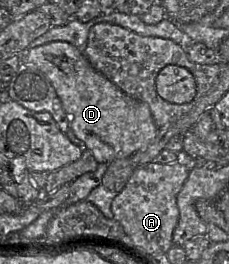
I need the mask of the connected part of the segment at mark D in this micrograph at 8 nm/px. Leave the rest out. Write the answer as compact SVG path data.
M53 41L34 48L29 48L20 55L21 62L34 64L49 80L64 111L70 119L70 130L82 140L98 162L110 163L113 160L131 157L136 152L145 150L155 139L158 128L154 122L149 105L132 98L103 74L95 70L76 46L64 41Z

